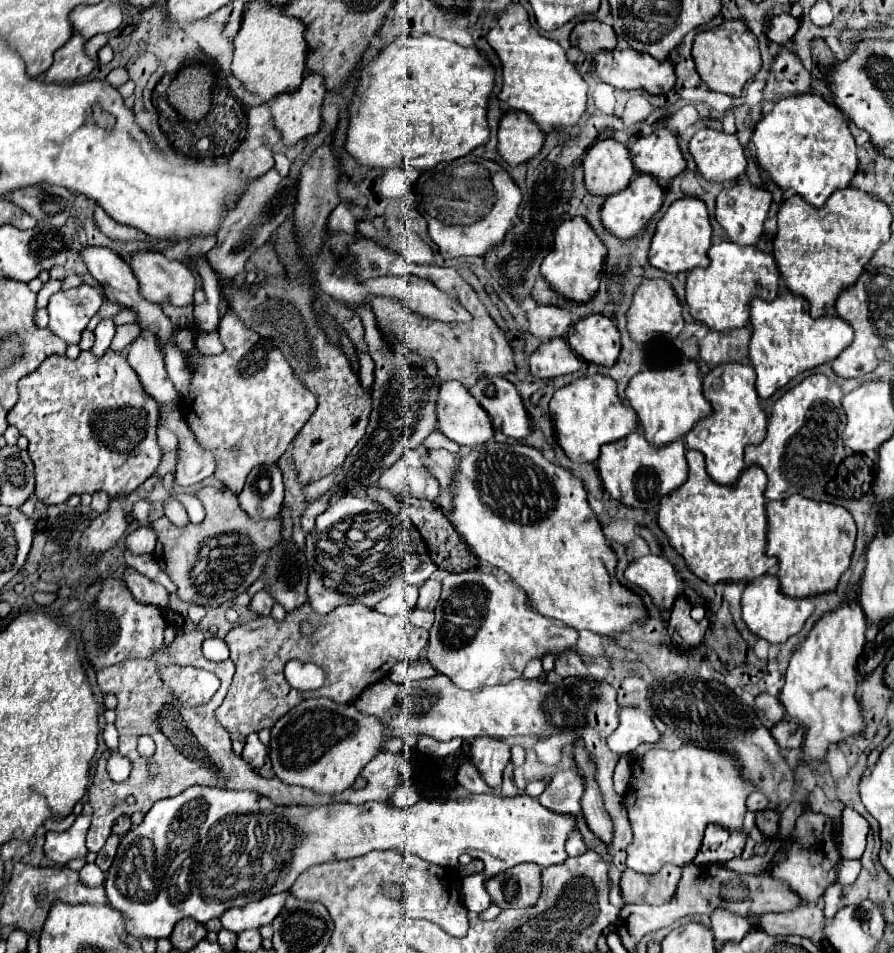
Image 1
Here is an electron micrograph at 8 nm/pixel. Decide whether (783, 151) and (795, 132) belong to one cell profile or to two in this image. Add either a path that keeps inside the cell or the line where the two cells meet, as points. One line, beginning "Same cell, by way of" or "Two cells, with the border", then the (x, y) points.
Same cell, by way of (784, 139)

